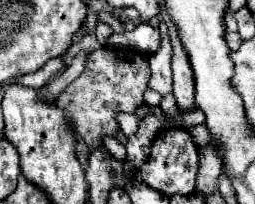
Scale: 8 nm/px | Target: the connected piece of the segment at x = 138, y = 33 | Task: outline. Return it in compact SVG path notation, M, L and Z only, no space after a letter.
M139 23L131 33L123 35L111 35L107 39L109 47L127 47L135 49L145 55L153 55L161 47L161 33L159 27L153 27L151 23Z

